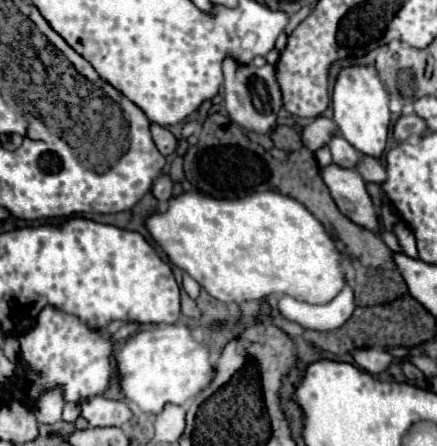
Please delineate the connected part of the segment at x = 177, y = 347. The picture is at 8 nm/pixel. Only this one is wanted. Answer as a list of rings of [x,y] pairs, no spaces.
[[[159,324],[155,328],[139,330],[121,346],[115,360],[123,398],[135,402],[139,410],[147,414],[159,414],[167,402],[183,404],[197,396],[213,376],[209,350],[181,324]]]

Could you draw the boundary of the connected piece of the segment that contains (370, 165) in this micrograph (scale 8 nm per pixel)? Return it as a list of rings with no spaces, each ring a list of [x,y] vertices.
[[[361,154],[361,160],[357,162],[357,168],[355,168],[355,170],[361,174],[361,178],[363,178],[365,182],[375,182],[375,184],[383,184],[383,182],[385,182],[385,168],[383,168],[383,164],[381,164],[377,158],[373,158],[373,156]]]

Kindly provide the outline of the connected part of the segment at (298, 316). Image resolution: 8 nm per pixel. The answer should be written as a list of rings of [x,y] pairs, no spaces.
[[[345,284],[345,288],[327,304],[309,304],[291,296],[281,296],[277,306],[285,320],[297,322],[305,330],[337,330],[351,318],[355,298],[353,288]]]

